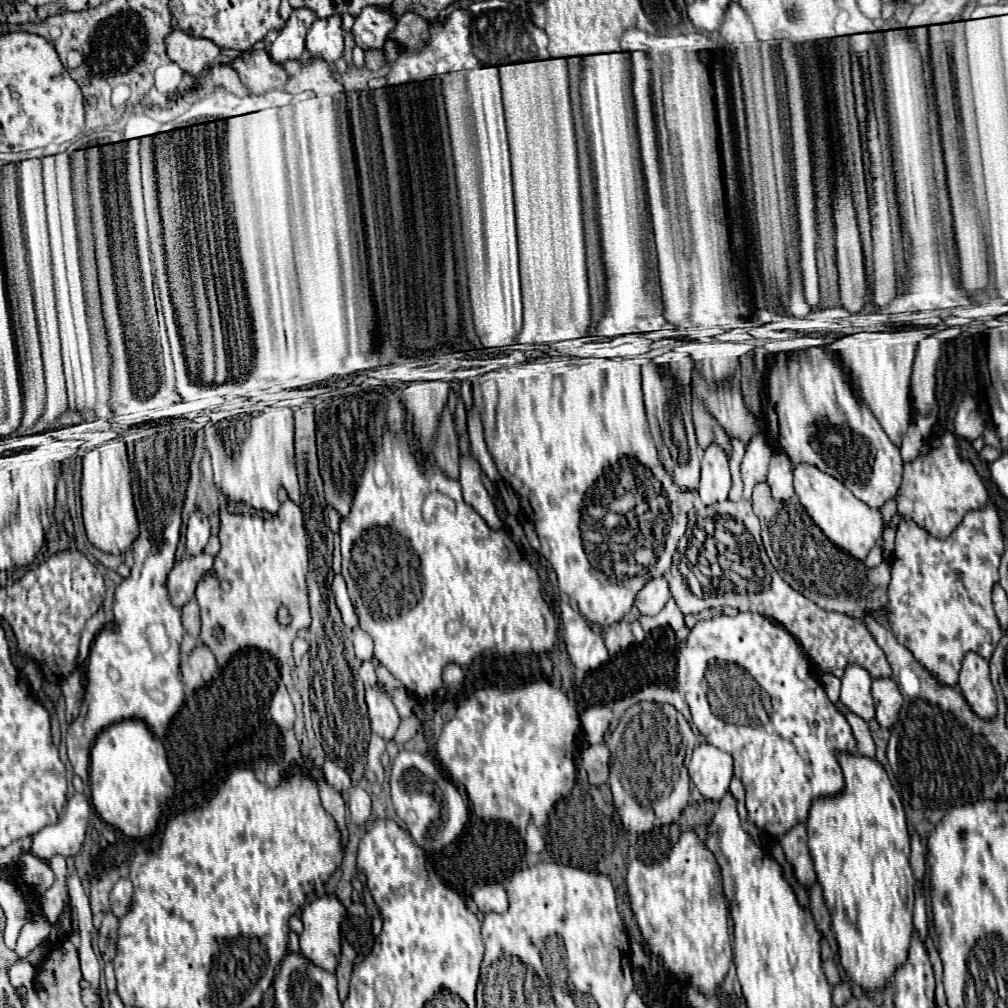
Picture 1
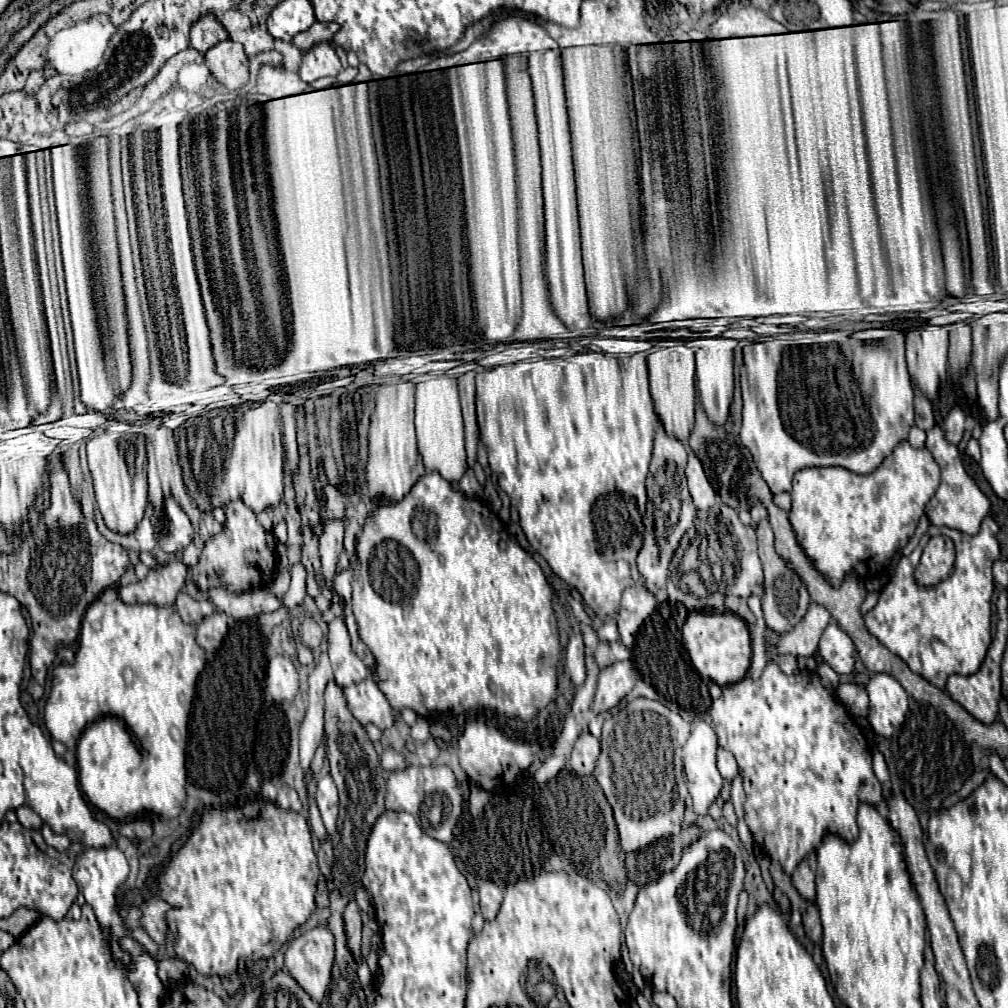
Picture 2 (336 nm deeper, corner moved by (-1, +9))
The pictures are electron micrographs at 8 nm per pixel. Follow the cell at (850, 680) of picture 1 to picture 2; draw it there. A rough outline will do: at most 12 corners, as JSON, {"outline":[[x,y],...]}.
{"outline":[[829,622],[819,654],[839,676],[855,670],[857,648]]}

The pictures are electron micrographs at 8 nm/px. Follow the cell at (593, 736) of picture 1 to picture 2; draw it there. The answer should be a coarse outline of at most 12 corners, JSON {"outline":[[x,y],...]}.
{"outline":[[629,660],[601,668],[595,714],[607,712],[633,690],[637,674]]}

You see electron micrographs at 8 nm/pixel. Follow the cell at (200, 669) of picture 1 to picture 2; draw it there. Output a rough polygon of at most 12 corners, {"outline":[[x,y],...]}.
{"outline":[[215,612],[197,626],[197,644],[215,652],[227,634],[227,616]]}

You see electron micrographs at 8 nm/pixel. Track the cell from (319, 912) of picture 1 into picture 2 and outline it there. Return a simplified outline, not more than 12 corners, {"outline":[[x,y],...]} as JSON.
{"outline":[[315,926],[289,942],[285,966],[321,1002],[335,960],[335,938]]}

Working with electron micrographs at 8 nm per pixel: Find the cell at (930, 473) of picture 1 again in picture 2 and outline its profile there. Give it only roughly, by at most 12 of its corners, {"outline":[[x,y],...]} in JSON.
{"outline":[[941,426],[927,450],[941,484],[925,506],[929,524],[979,532],[989,500],[965,472]]}

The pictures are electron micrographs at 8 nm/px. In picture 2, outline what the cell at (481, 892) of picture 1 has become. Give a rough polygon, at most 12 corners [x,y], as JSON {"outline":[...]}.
{"outline":[[483,882],[481,914],[493,920],[503,902],[503,888]]}

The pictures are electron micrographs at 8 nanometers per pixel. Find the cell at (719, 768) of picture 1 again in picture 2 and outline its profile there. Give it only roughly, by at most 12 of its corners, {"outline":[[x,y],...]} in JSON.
{"outline":[[697,722],[685,748],[687,788],[697,814],[721,792],[717,734]]}

